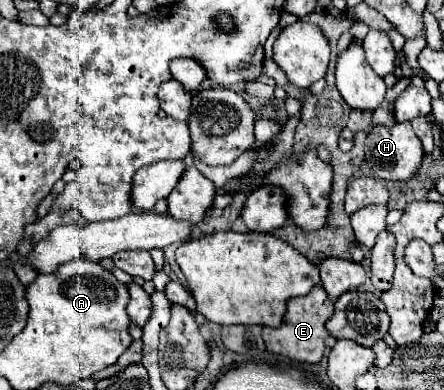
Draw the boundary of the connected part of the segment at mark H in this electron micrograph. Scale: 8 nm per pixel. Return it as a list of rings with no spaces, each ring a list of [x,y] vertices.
[[[402,122],[394,126],[370,126],[366,136],[366,164],[372,168],[376,178],[406,182],[420,168],[422,156],[424,156],[422,142],[414,134],[410,122]]]

